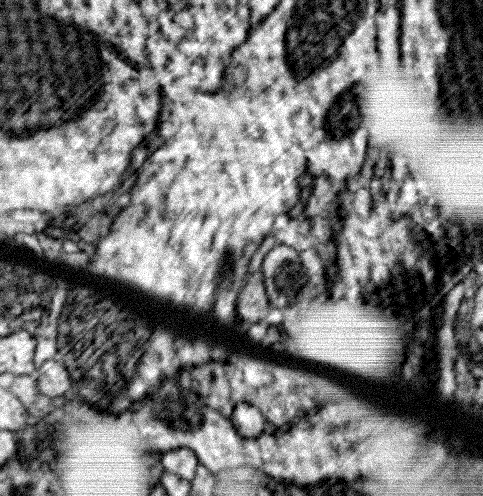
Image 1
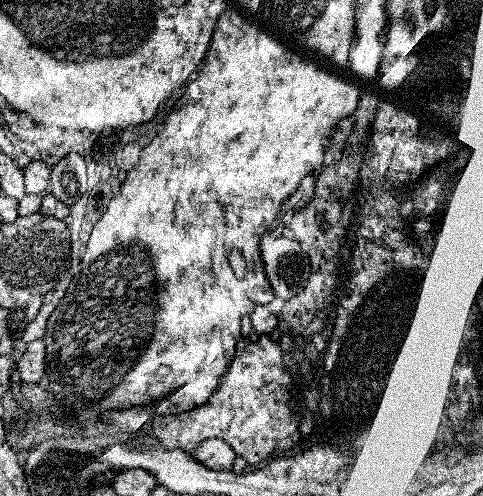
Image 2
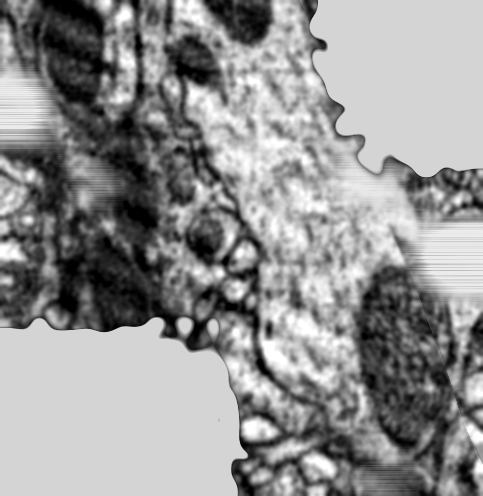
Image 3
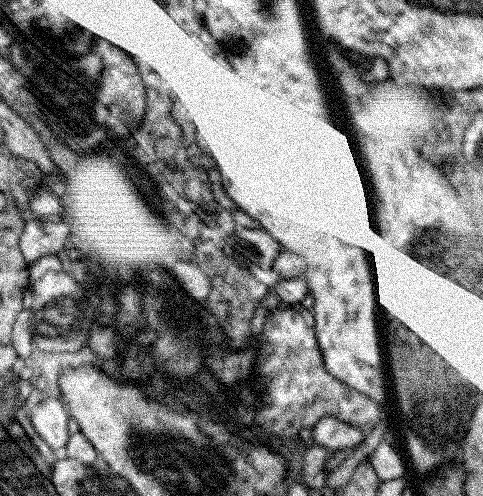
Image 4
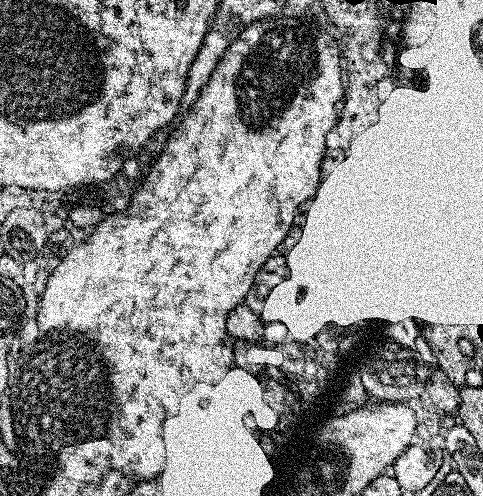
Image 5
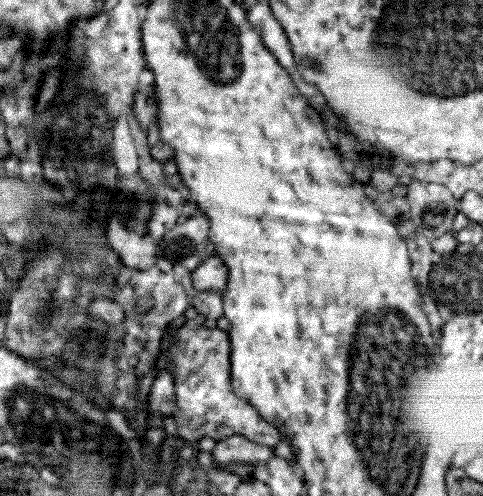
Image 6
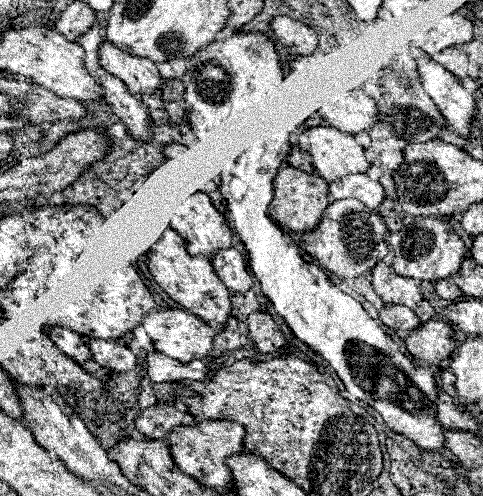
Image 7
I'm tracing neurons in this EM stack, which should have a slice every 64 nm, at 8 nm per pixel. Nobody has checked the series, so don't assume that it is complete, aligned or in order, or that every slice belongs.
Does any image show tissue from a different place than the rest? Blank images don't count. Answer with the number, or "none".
7

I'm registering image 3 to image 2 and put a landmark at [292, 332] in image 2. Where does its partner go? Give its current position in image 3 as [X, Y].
[200, 297]

